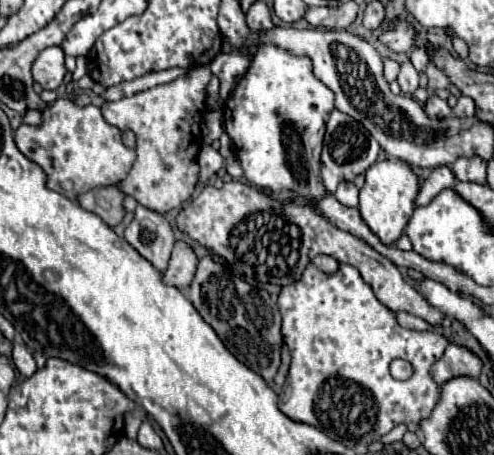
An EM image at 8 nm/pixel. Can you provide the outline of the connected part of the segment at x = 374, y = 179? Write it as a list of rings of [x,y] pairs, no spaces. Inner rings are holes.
[[[382,160],[370,166],[366,172],[366,184],[360,190],[360,214],[366,226],[378,236],[378,240],[386,246],[392,246],[404,232],[404,226],[408,224],[412,212],[414,212],[414,200],[418,194],[418,180],[408,164],[394,162],[394,160]]]

